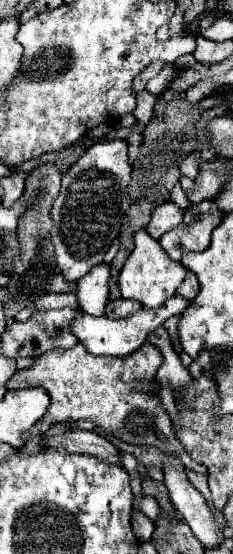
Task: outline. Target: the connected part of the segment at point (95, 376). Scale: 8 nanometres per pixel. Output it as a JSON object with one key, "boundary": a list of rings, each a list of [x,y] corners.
{"boundary":[[[78,343],[68,351],[48,351],[40,355],[30,369],[16,373],[16,377],[20,377],[22,387],[44,387],[48,391],[52,403],[40,421],[42,425],[52,427],[56,423],[90,419],[96,427],[102,427],[104,431],[120,437],[126,443],[160,447],[162,451],[174,453],[184,463],[186,469],[206,475],[206,467],[196,463],[188,453],[184,453],[184,447],[172,429],[164,405],[162,405],[162,441],[158,439],[156,419],[160,413],[160,399],[156,399],[156,393],[146,393],[136,389],[138,383],[142,381],[154,383],[154,375],[160,363],[162,363],[162,353],[150,343],[144,343],[140,349],[136,349],[132,355],[126,357],[90,355],[86,347]]]}

